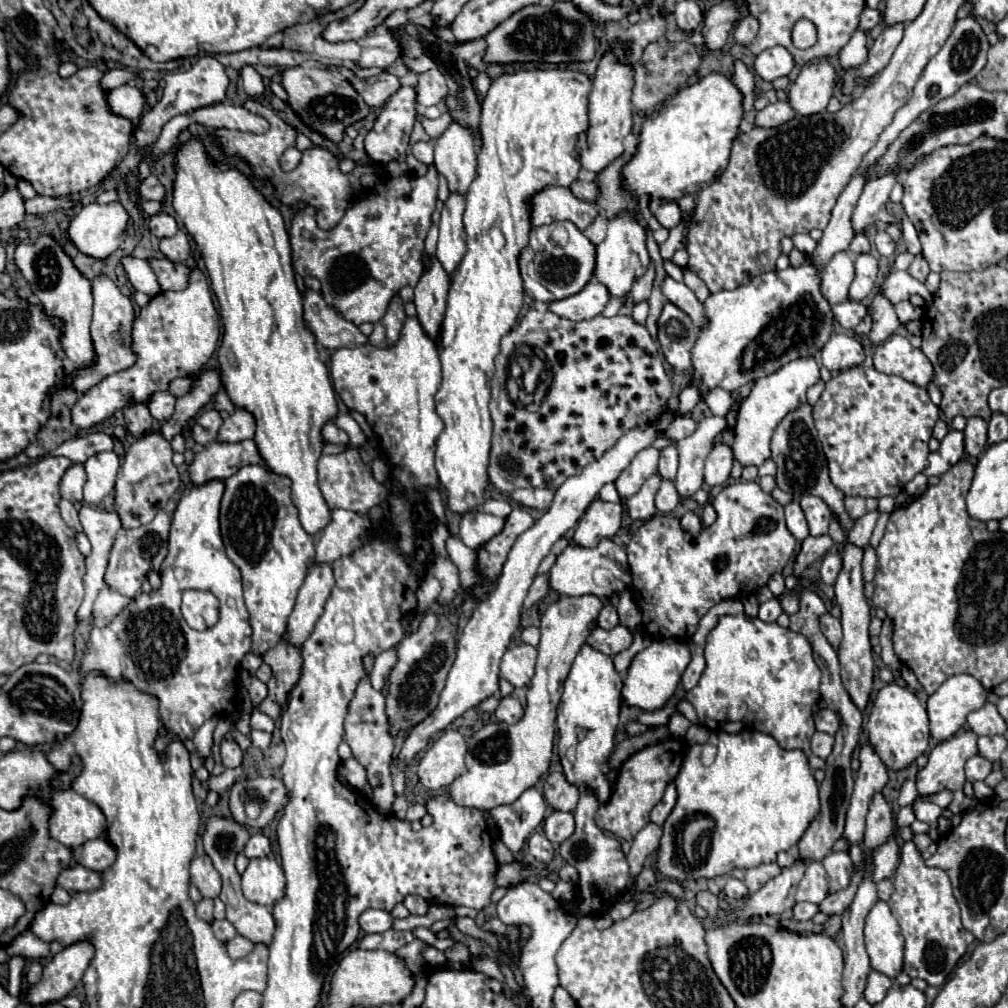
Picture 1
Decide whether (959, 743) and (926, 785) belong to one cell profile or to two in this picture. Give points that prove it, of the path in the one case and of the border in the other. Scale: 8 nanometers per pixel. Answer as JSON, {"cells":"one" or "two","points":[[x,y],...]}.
{"cells":"one","points":[[928,778]]}

